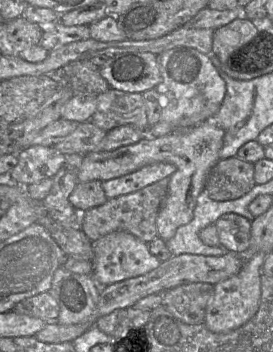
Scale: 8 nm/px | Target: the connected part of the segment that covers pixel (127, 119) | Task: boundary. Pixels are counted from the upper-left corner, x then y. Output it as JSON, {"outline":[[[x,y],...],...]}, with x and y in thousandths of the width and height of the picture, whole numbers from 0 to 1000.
{"outline":[[[396,253],[352,273],[352,284],[355,310],[330,344],[355,361],[396,375],[436,358],[491,355],[527,372],[542,372],[549,358],[538,344],[535,301],[520,264]]]}

